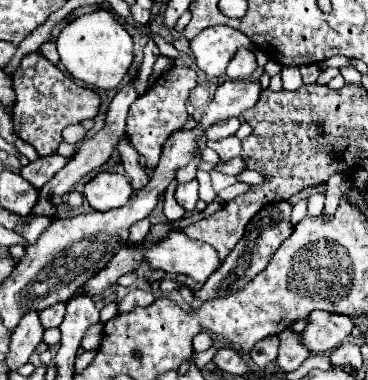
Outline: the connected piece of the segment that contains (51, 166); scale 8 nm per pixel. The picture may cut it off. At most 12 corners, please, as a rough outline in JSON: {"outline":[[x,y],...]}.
{"outline":[[41,156],[19,170],[33,186],[49,182],[67,158]]}

